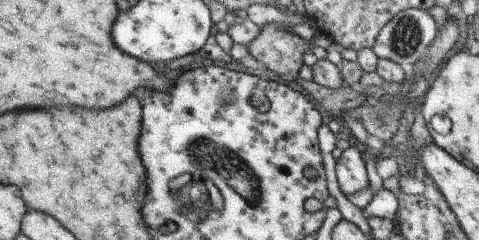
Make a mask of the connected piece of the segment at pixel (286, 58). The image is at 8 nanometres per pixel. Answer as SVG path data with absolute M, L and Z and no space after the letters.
M280 23L261 28L260 35L249 43L249 47L257 61L289 79L298 79L298 71L304 65L303 53L313 49L308 40L284 30Z

